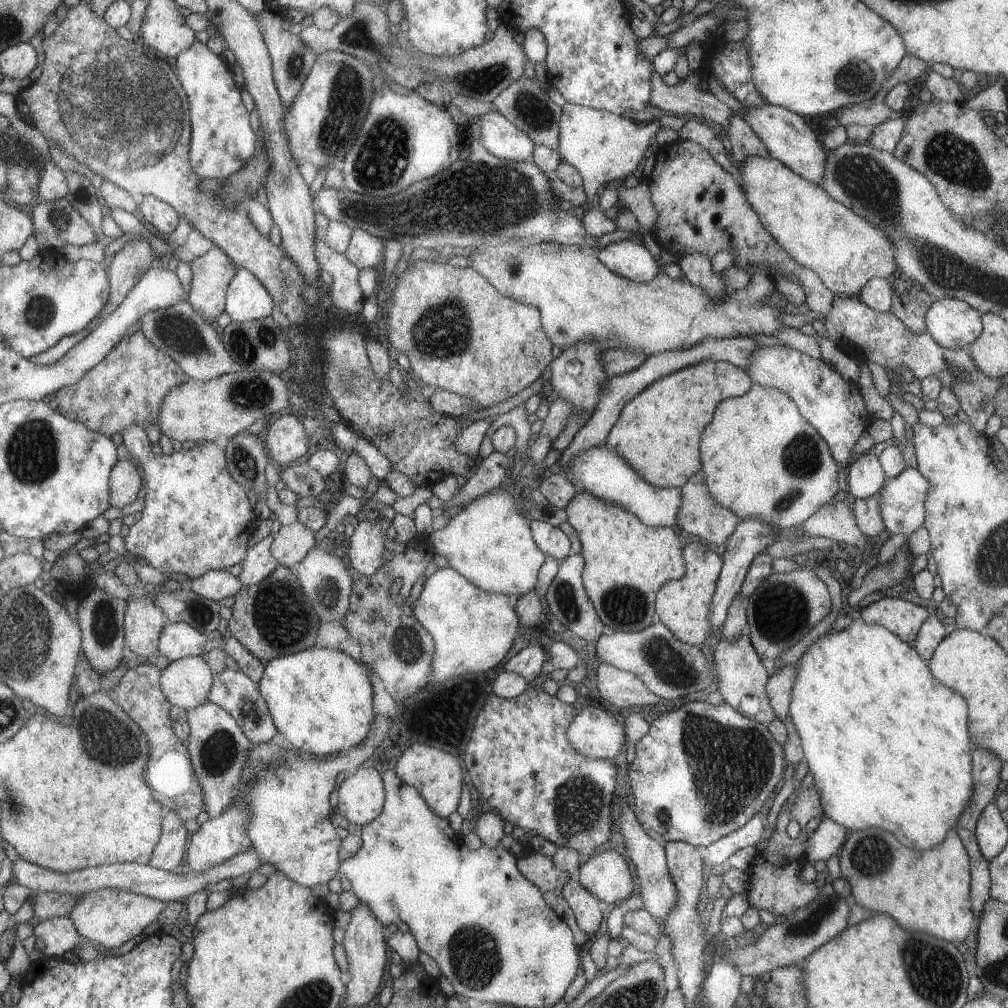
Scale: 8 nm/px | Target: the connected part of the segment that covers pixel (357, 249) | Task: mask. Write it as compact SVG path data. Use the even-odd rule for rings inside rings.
M360 228L353 229L344 255L355 268L367 269L383 260L383 239Z

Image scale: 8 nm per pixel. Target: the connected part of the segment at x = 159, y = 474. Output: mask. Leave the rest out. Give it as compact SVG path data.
M137 424L123 432L123 442L129 457L143 470L145 492L141 518L126 536L127 548L138 559L143 557L147 564L156 568L161 575L199 578L209 570L225 570L245 560L247 538L253 530L253 510L245 498L245 488L239 486L227 470L226 452L211 441L195 442L190 449L173 451L167 456L155 456L147 442L145 429Z

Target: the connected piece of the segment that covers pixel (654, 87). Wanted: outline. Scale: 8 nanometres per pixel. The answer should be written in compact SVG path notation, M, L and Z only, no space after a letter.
M691 40L686 45L687 50L685 50L685 56L687 60L688 72L686 73L686 77L684 78L681 84L677 83L673 86L667 86L667 84L663 83L661 76L653 70L651 72L651 93L649 98L649 104L651 106L655 106L658 108L659 113L671 114L677 116L695 116L695 118L708 118L714 124L719 124L719 126L723 128L727 128L727 122L729 122L729 116L733 116L735 112L733 112L728 105L723 104L715 98L711 93L705 92L705 90L701 90L699 86L697 86L699 76L697 74L699 68L703 65L703 48L701 48L701 43L695 40Z

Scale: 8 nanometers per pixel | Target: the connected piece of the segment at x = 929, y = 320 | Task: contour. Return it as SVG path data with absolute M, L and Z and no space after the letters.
M936 298L925 313L925 333L946 349L970 345L982 333L982 315L956 298Z

